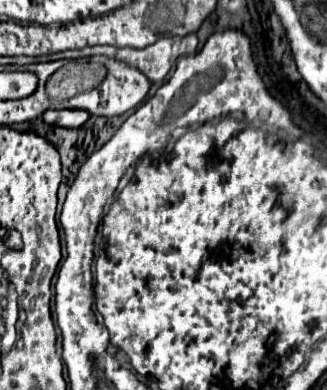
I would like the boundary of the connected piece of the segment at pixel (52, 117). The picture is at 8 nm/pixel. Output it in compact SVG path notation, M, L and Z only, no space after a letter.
M47 110L43 114L43 120L47 124L63 126L63 128L79 128L87 122L89 114L85 110Z

